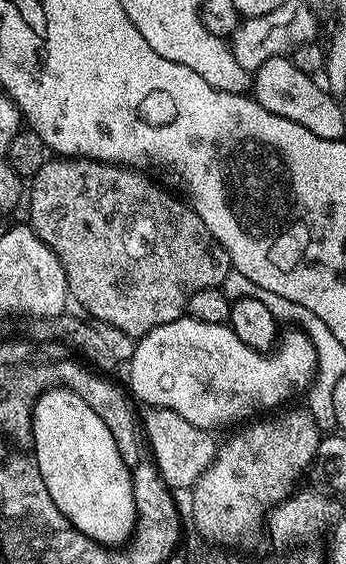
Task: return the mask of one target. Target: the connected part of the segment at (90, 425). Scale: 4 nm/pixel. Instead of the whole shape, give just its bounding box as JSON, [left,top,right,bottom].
[31,388,136,548]

